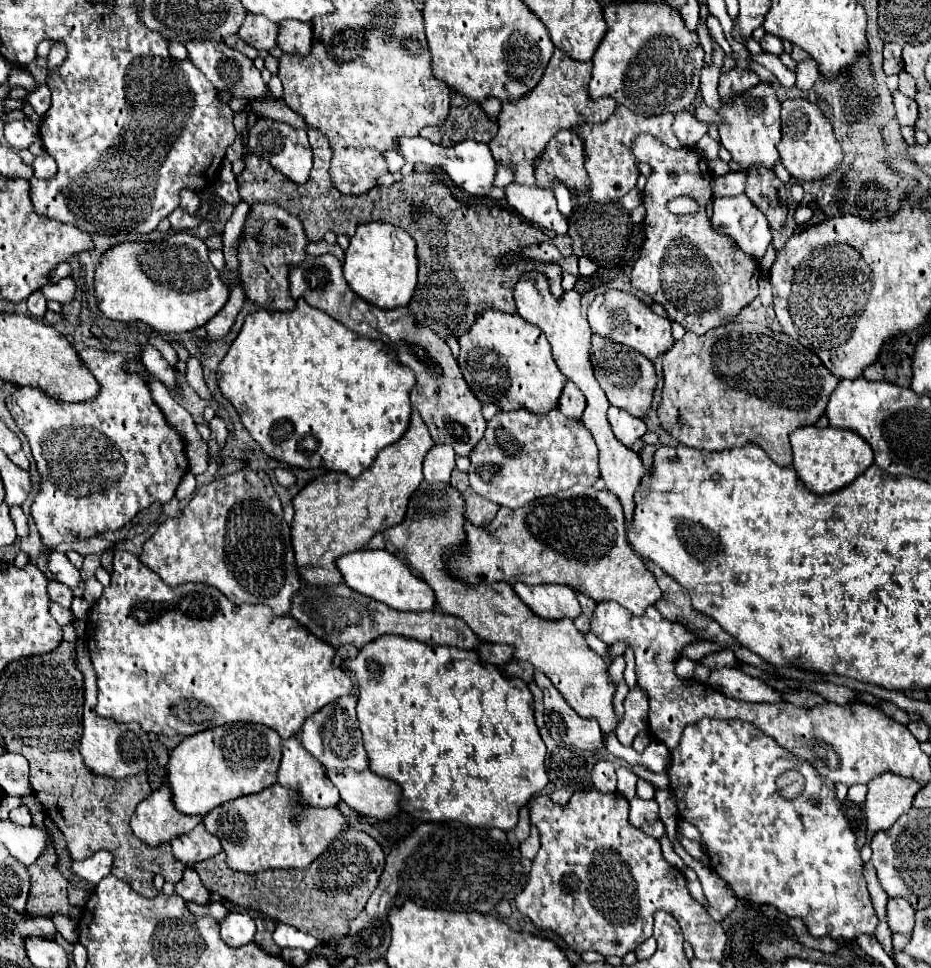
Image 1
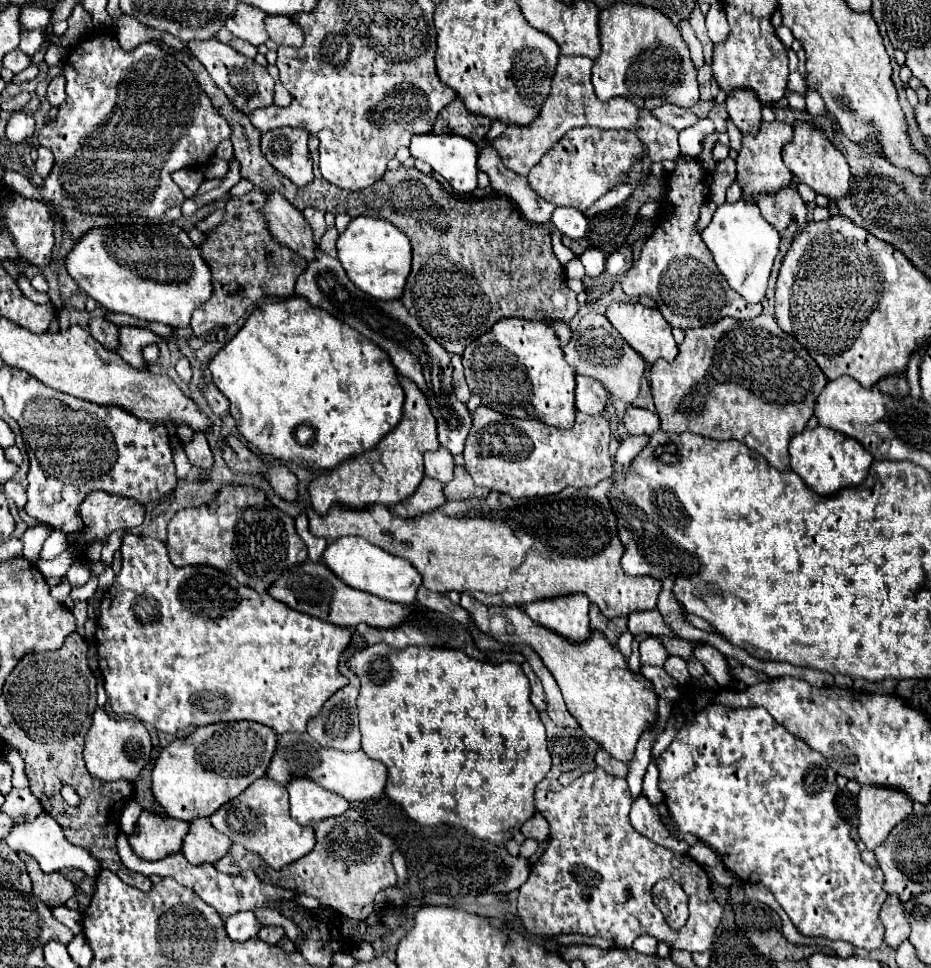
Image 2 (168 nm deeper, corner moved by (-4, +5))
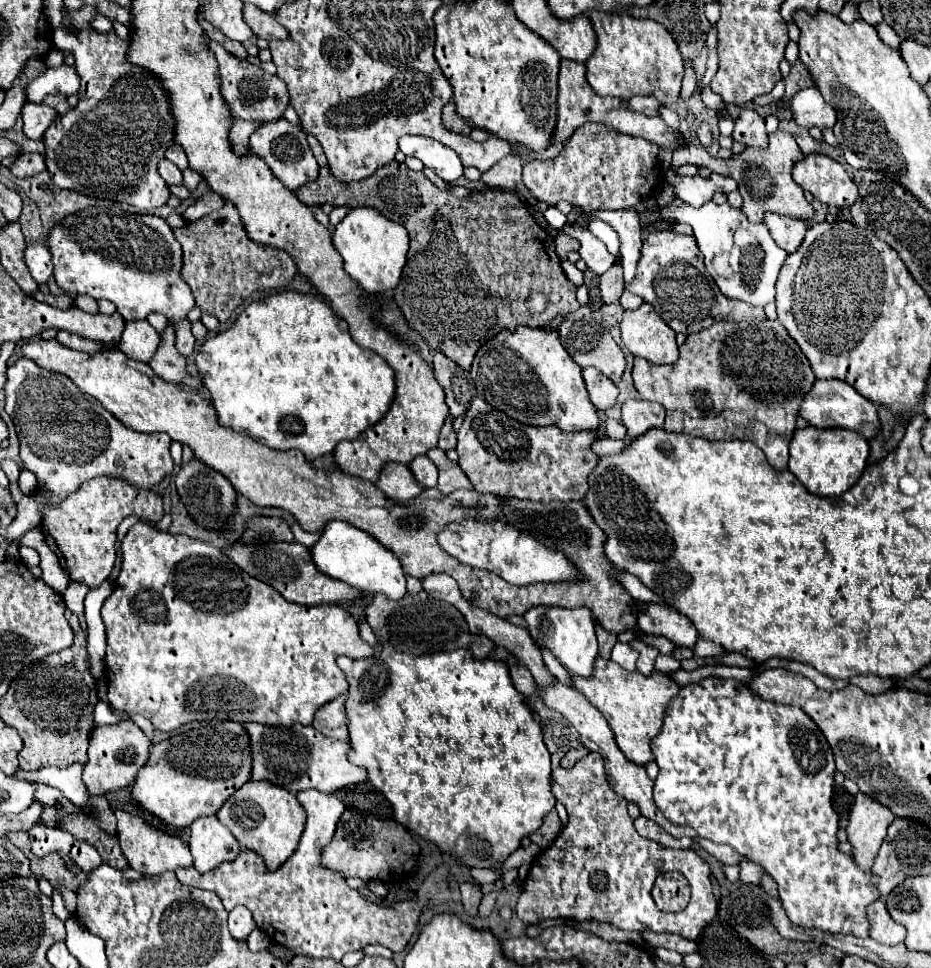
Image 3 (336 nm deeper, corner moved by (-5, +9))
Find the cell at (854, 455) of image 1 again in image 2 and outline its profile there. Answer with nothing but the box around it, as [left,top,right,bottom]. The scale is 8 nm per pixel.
[790,426,874,494]

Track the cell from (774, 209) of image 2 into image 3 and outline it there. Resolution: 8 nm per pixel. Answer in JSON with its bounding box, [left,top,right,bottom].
[765,214,807,254]

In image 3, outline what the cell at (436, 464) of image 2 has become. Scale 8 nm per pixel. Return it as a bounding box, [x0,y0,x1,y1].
[411,456,437,488]

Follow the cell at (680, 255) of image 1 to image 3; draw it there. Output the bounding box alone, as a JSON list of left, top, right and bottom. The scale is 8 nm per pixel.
[625,230,763,334]

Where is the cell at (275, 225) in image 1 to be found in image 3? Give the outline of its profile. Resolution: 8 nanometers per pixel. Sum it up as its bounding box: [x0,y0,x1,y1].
[173,202,297,322]

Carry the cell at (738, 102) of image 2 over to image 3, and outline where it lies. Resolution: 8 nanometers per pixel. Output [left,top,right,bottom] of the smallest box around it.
[733,110,769,148]

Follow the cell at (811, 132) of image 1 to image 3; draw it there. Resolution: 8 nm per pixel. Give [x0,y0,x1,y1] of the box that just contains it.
[793,154,859,208]

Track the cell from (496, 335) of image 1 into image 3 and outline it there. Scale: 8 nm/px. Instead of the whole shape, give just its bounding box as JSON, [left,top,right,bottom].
[471,326,599,432]

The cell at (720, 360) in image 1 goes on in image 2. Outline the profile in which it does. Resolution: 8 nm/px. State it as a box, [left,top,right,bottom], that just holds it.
[652,314,828,470]

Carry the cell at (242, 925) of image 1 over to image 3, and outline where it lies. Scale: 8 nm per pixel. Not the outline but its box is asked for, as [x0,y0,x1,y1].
[229,906,257,940]

